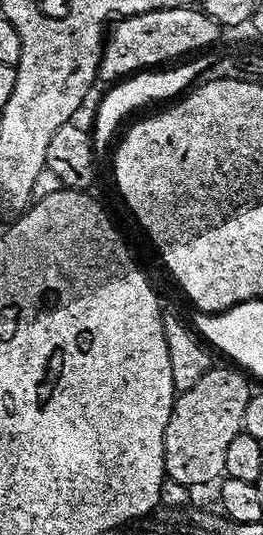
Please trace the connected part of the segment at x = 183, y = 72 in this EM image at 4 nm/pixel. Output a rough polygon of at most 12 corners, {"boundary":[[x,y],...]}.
{"boundary":[[204,53],[113,84],[91,139],[102,151],[128,113],[177,98],[212,65]]}

